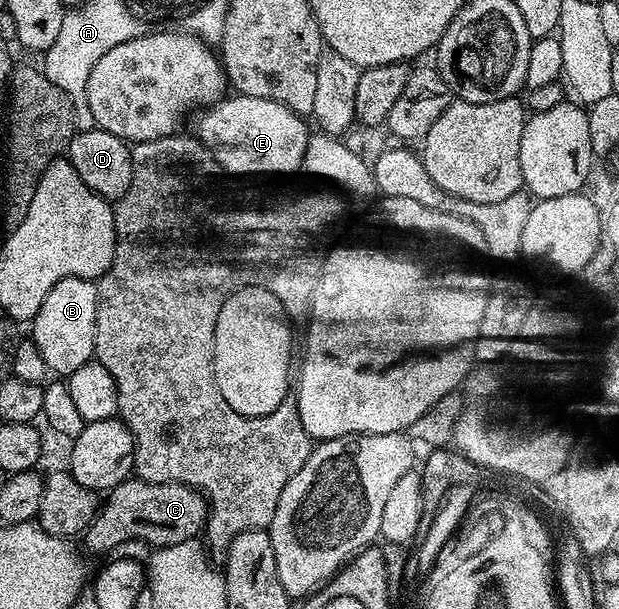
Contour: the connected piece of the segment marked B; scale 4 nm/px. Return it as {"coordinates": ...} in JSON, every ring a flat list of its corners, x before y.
{"coordinates":[[69,277,60,279,52,291,48,291,40,311,36,311,32,322,32,340,44,355,51,374,68,375,76,367,84,367,94,357,96,343,96,307,98,306,98,287,89,277]]}

